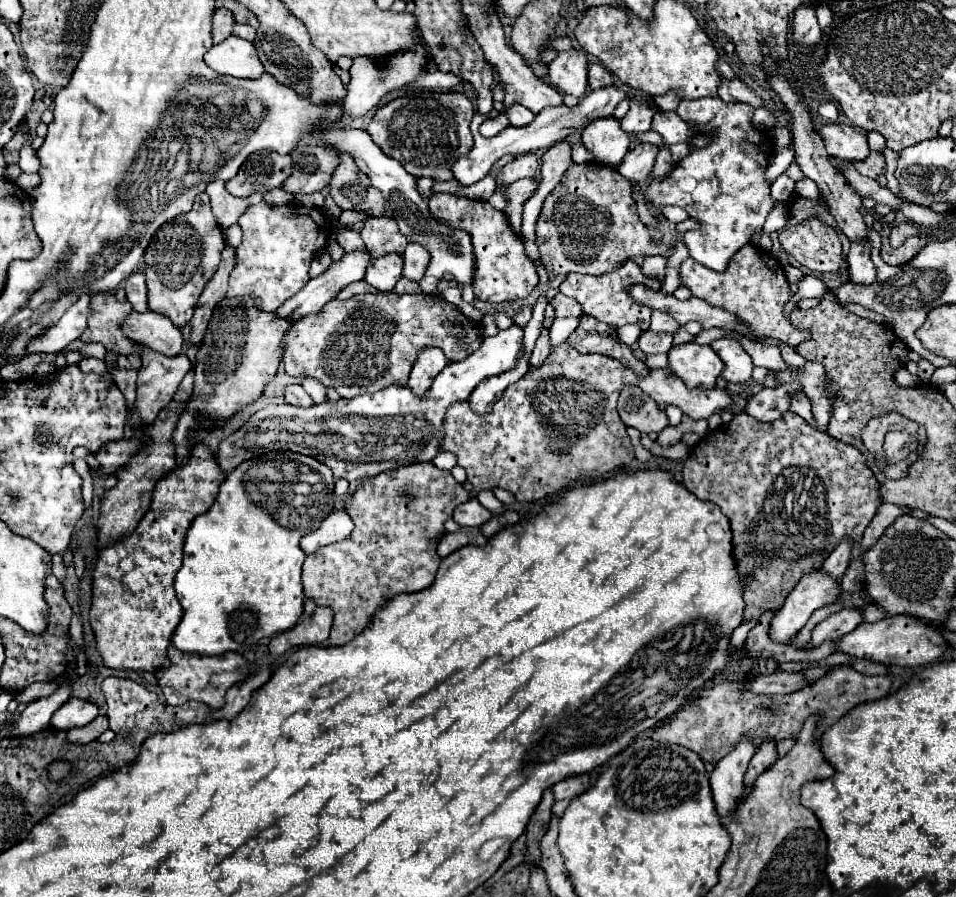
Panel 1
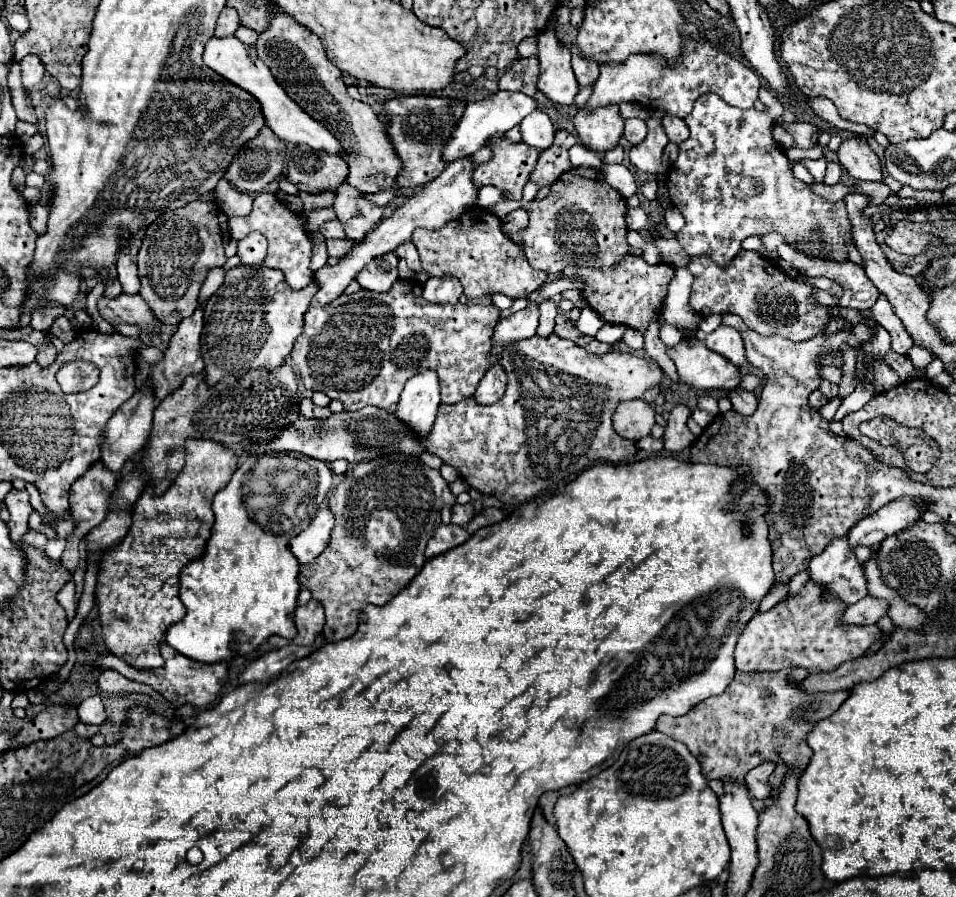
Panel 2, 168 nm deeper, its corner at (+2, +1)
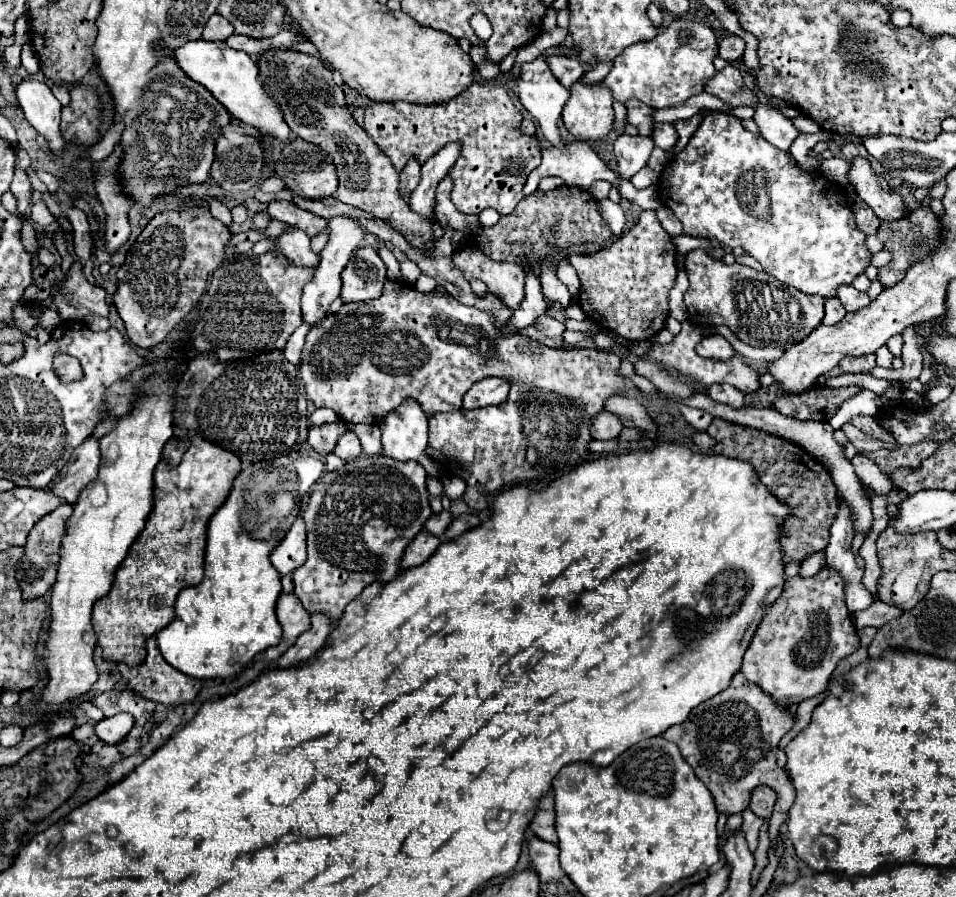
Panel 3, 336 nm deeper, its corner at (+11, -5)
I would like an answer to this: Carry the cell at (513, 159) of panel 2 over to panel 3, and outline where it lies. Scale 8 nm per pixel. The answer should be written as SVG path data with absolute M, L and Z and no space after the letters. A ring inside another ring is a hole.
M472 84L462 94L454 96L450 102L426 106L426 104L410 104L410 102L398 102L398 104L366 104L364 112L364 130L370 138L378 144L378 148L392 160L396 170L400 172L408 158L418 158L420 162L426 162L436 148L442 148L446 142L462 142L462 154L456 160L456 164L450 168L450 176L454 178L452 188L452 202L462 214L478 214L484 208L494 208L500 214L512 214L516 204L524 198L522 188L526 184L528 174L540 164L540 148L534 136L526 136L518 132L518 126L522 122L520 110L514 106L508 92L500 86L490 84Z

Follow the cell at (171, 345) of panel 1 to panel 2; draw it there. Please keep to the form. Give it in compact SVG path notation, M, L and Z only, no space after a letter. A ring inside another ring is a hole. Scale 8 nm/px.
M119 294L113 300L101 296L99 302L97 302L97 308L99 308L99 314L109 324L123 324L123 322L129 322L129 324L157 324L153 312L147 308L145 300L139 294L135 294L135 296Z

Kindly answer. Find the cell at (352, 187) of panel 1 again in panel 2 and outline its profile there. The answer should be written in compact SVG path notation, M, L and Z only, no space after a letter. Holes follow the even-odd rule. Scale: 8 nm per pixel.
M347 182L341 184L335 194L333 210L337 220L343 224L345 238L353 240L353 246L357 246L373 230L373 224L383 218L383 208L367 202L361 192L355 192Z

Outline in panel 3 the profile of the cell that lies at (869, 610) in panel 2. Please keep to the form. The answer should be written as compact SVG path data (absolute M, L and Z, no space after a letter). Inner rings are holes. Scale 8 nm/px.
M874 600L872 606L868 606L866 610L860 610L860 612L854 612L852 614L852 620L854 620L854 626L860 630L864 626L874 626L874 628L880 628L884 624L888 624L890 620L898 618L902 614L900 608L896 606L890 606L890 604L884 604L880 600Z

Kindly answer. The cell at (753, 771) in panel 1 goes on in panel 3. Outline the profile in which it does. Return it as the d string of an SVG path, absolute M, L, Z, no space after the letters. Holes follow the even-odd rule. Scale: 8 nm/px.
M756 786L750 794L750 810L760 818L772 816L774 802L776 802L776 792L768 786Z

